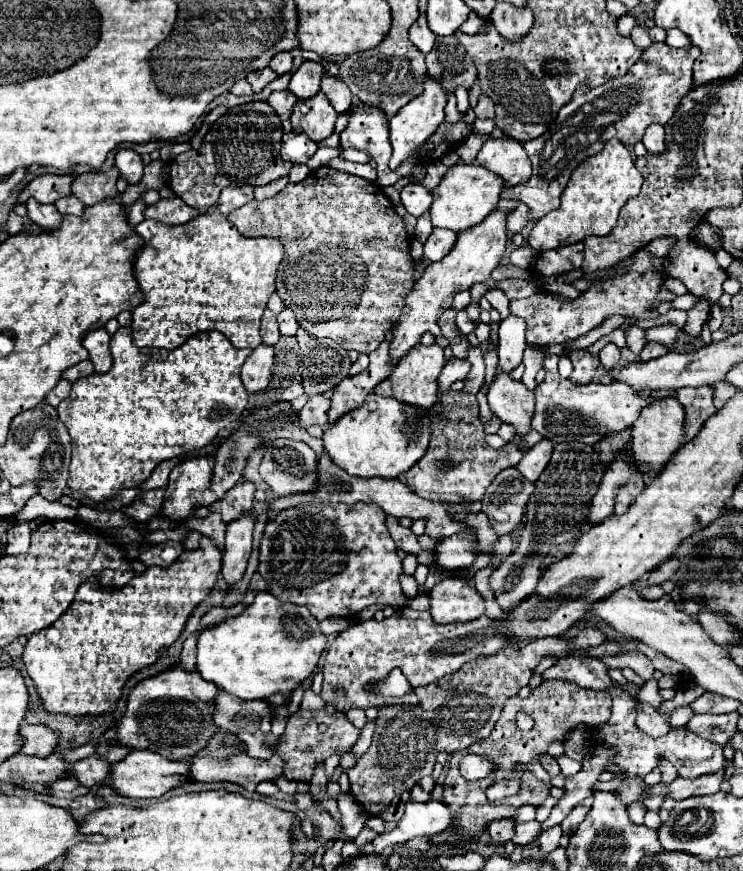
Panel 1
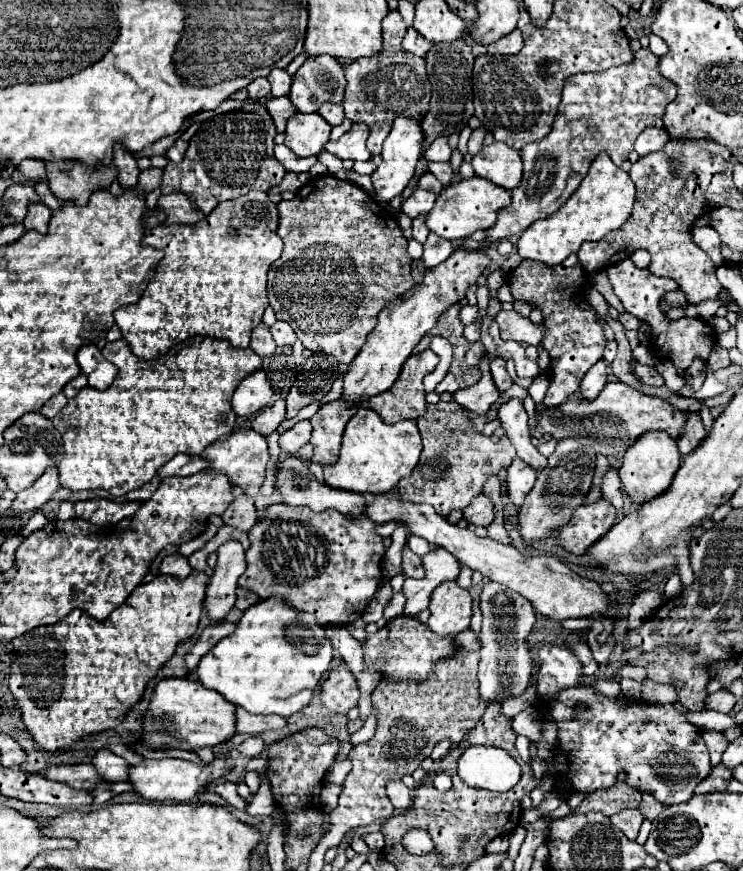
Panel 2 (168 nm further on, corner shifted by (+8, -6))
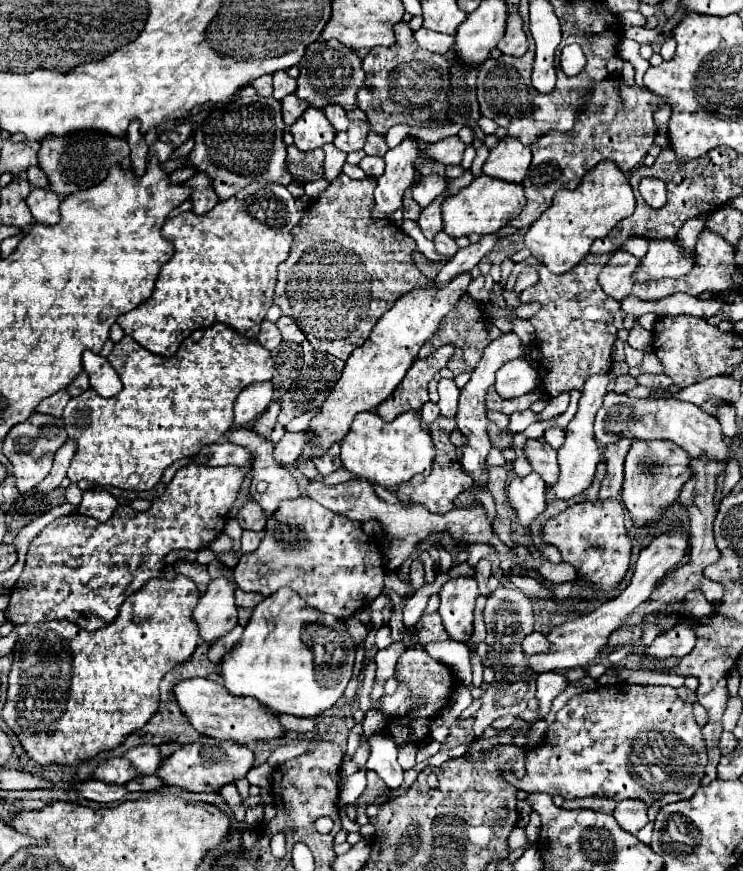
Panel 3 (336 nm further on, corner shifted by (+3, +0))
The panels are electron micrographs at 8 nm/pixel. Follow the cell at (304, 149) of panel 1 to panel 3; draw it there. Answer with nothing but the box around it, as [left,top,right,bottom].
[286,144,324,182]

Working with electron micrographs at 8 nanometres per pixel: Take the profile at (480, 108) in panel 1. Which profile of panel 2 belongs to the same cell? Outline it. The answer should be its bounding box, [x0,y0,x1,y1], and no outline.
[469,128,485,156]

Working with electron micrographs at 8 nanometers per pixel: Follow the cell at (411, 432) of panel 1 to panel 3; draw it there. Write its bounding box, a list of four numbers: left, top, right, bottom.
[340,410,434,490]

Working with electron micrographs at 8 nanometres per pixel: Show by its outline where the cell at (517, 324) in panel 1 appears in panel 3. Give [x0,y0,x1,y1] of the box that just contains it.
[496,360,540,398]

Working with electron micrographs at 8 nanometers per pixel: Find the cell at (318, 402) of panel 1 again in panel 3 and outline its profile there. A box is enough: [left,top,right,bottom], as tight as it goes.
[274,432,310,466]

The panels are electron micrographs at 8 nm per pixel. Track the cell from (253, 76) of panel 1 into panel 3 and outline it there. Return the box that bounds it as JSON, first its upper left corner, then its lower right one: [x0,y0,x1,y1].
[252,76,272,96]

